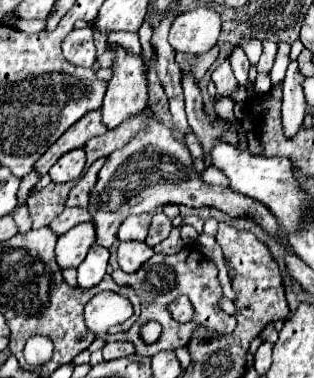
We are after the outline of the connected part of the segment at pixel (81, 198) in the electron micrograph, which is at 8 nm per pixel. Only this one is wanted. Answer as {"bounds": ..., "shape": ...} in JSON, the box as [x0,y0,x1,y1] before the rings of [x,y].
{"bounds":[65,158,105,208],"shape":[[[105,158],[103,160],[97,160],[95,164],[89,166],[89,170],[83,174],[83,178],[71,188],[69,192],[69,198],[65,202],[65,206],[79,206],[79,208],[87,208],[87,196],[91,192],[91,188],[95,186],[95,176],[99,174],[99,168],[103,166]]]}

